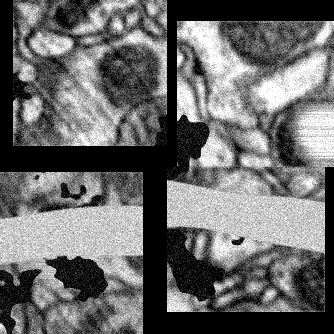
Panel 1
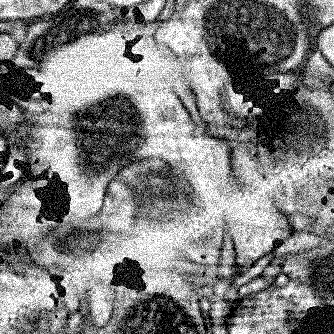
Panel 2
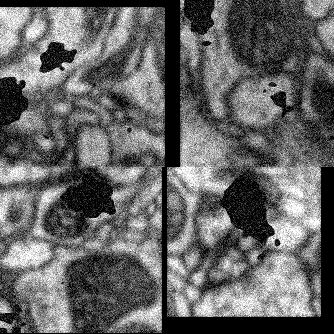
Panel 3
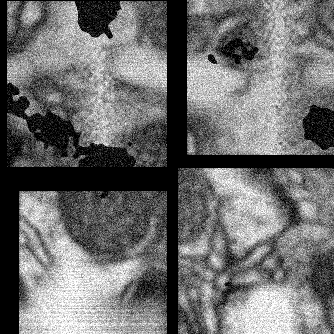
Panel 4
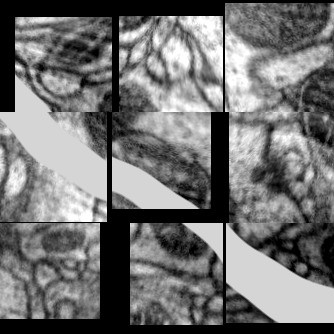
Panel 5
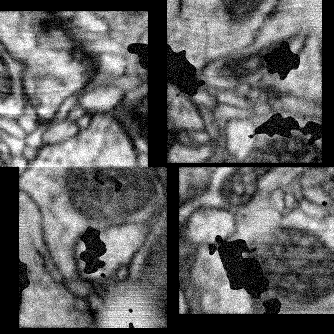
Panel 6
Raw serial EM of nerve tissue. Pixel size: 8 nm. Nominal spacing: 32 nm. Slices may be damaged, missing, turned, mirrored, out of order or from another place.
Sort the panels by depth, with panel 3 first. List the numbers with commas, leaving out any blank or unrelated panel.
3, 6, 4, 2, 5, 1

